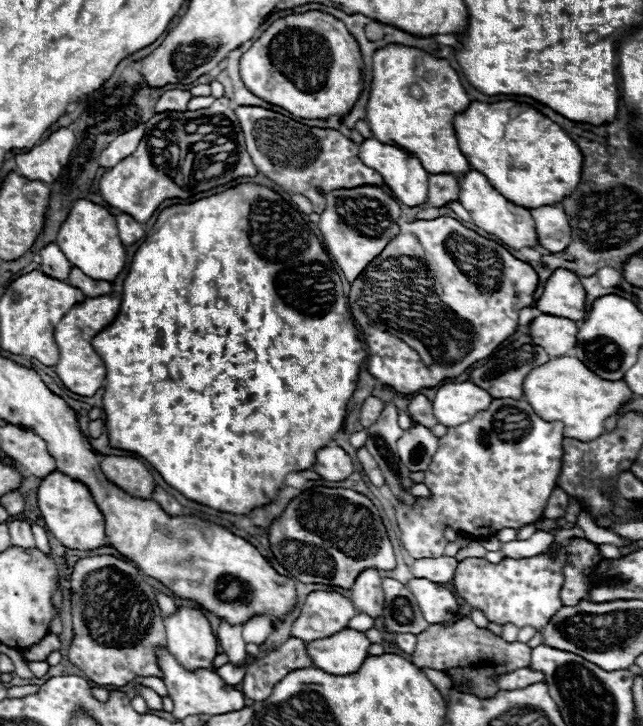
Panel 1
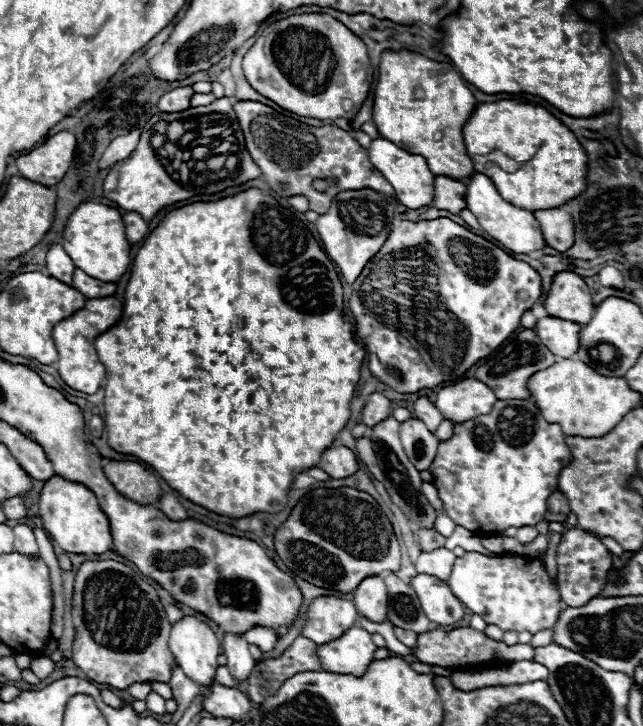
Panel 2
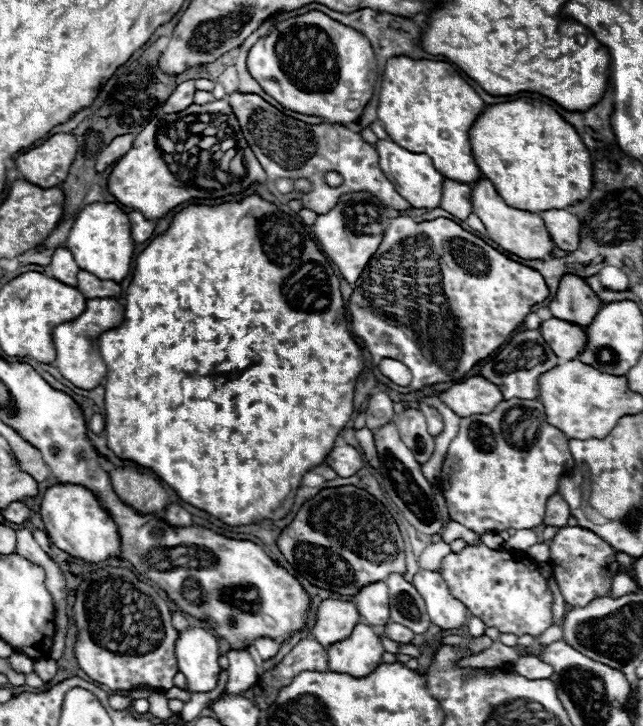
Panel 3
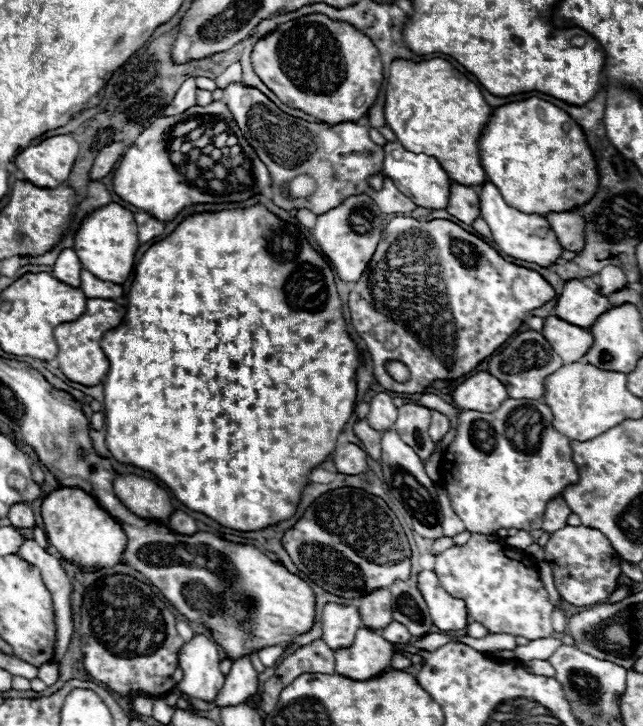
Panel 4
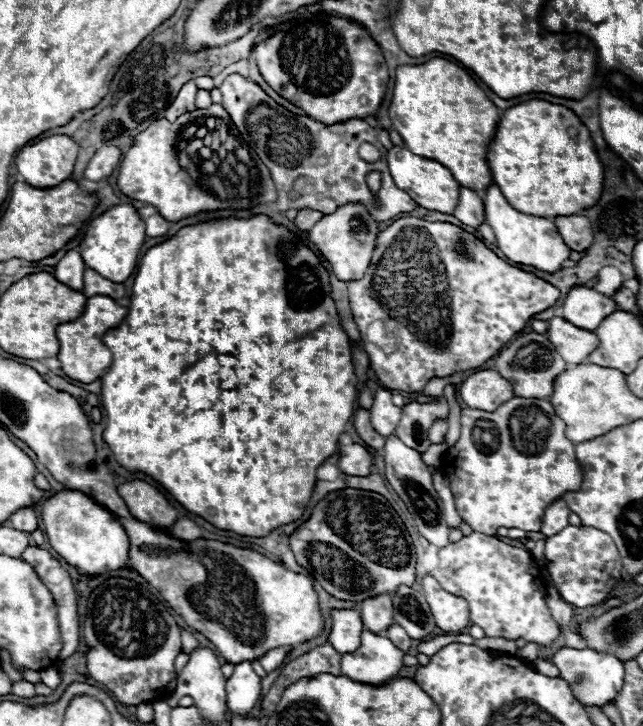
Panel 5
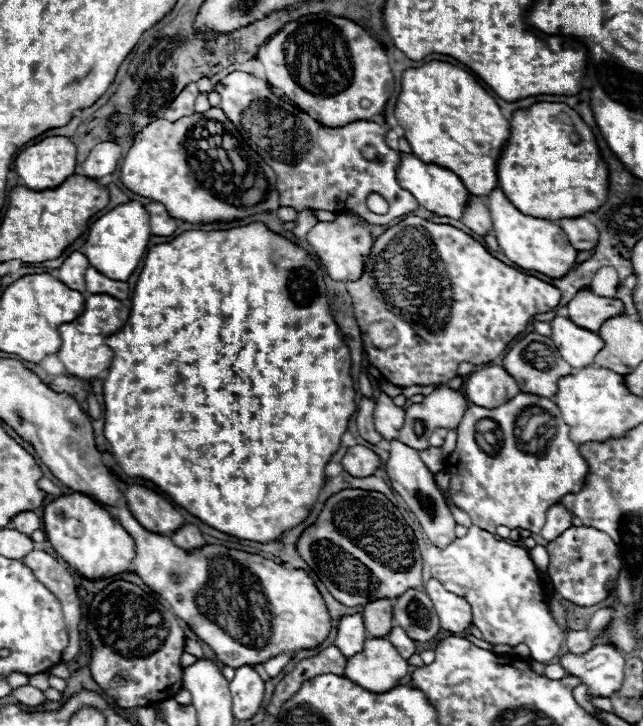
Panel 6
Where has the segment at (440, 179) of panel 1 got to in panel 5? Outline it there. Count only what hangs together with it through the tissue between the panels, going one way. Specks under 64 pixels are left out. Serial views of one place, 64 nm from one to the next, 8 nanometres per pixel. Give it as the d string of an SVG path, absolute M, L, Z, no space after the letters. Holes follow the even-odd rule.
M460 186L460 194L458 194L458 204L454 208L454 216L464 222L466 226L478 228L480 222L484 222L484 204L482 198L470 190Z

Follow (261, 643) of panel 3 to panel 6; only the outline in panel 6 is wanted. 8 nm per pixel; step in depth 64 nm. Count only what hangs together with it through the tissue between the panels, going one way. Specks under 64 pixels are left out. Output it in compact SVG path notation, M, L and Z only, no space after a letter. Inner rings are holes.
M282 652L282 654L276 654L276 656L268 658L262 666L264 666L264 670L266 670L270 676L276 676L276 674L282 672L282 668L284 668L288 662L290 662L290 654Z

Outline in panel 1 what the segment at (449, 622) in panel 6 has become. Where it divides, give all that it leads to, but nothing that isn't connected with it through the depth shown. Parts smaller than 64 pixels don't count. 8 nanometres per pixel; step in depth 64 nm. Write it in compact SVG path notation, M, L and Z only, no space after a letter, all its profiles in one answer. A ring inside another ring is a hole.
M412 578L406 586L416 596L416 602L428 624L454 622L458 618L458 600L446 584L436 584L426 578Z

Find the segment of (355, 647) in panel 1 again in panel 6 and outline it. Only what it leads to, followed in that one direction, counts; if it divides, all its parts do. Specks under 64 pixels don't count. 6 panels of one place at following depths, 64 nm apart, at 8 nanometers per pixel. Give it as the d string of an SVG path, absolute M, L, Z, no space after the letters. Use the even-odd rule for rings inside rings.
M368 636L364 650L346 658L344 676L370 692L386 692L406 676L408 662L386 638Z

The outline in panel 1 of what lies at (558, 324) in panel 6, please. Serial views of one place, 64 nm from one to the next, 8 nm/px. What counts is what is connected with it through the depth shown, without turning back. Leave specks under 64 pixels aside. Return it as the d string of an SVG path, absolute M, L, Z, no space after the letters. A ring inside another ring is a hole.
M542 314L528 326L528 334L536 346L542 346L548 356L564 356L576 344L576 324L568 318Z

